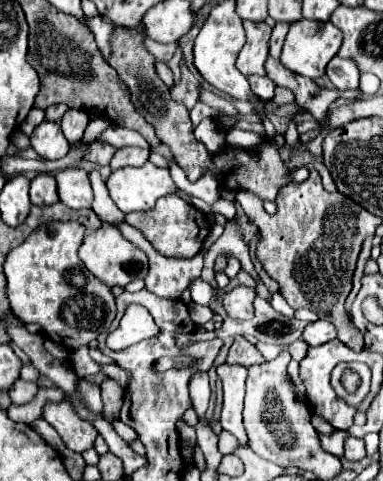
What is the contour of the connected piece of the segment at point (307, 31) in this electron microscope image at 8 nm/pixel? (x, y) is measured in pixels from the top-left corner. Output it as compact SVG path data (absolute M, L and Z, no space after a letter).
M299 19L291 23L291 29L287 33L283 51L281 51L281 63L291 69L293 73L305 75L309 79L319 79L325 75L327 63L337 55L341 47L343 33L333 25L333 23L319 23L319 21L309 21L309 19Z

